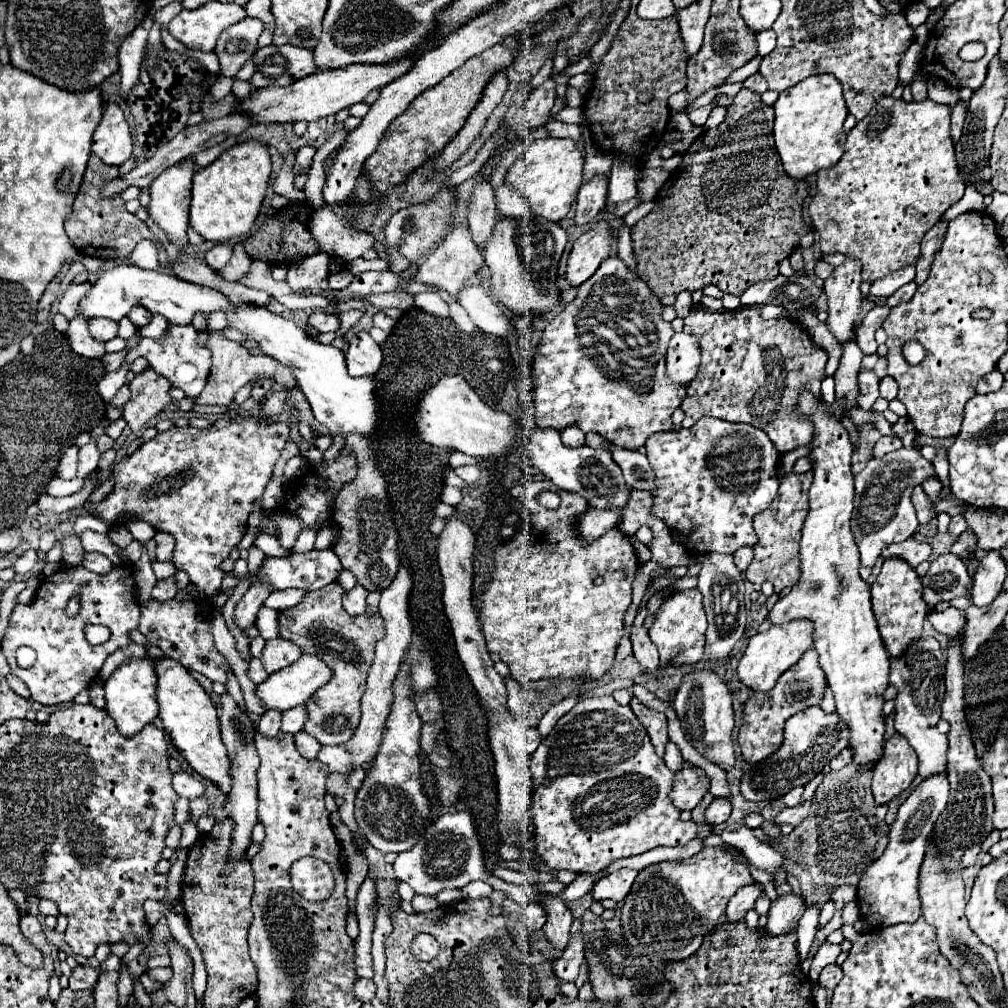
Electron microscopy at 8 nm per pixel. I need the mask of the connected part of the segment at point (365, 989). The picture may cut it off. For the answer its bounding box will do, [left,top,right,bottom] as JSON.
[355,978,375,1002]

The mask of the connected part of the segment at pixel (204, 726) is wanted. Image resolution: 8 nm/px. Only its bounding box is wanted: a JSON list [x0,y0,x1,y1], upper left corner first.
[153,658,229,792]

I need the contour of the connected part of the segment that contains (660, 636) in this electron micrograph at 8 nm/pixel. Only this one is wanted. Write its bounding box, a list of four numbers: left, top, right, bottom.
[649,588,707,668]

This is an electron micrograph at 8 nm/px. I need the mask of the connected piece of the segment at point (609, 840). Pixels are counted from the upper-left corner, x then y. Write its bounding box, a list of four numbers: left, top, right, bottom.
[531,696,697,874]

